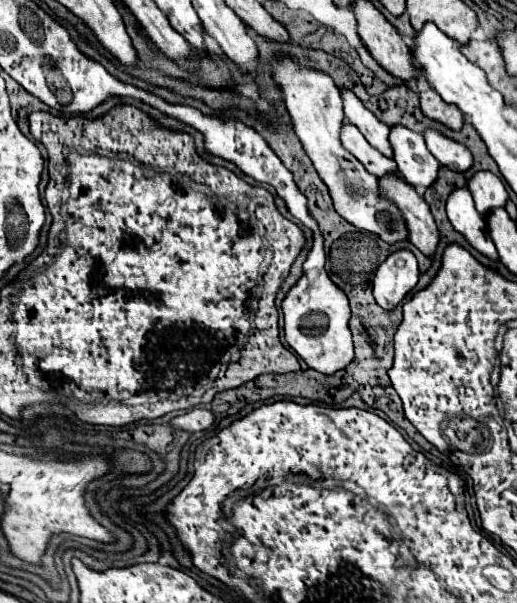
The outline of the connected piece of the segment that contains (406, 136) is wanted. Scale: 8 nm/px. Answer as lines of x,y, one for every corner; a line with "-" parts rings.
393,125
389,133
393,159
401,177
415,187
429,187
437,179
439,163
431,159
421,133
413,133
403,125

